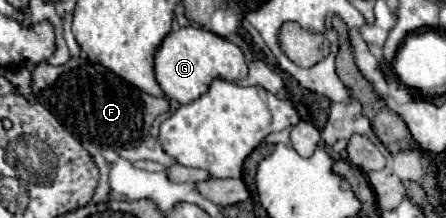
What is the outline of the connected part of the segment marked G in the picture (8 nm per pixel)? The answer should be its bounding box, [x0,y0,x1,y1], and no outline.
[155,24,247,104]

